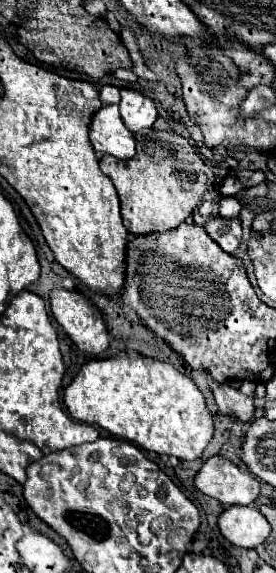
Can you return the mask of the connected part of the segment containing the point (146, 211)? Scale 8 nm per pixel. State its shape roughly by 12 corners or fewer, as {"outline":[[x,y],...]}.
{"outline":[[181,137],[103,155],[133,235],[177,229],[213,185]]}

